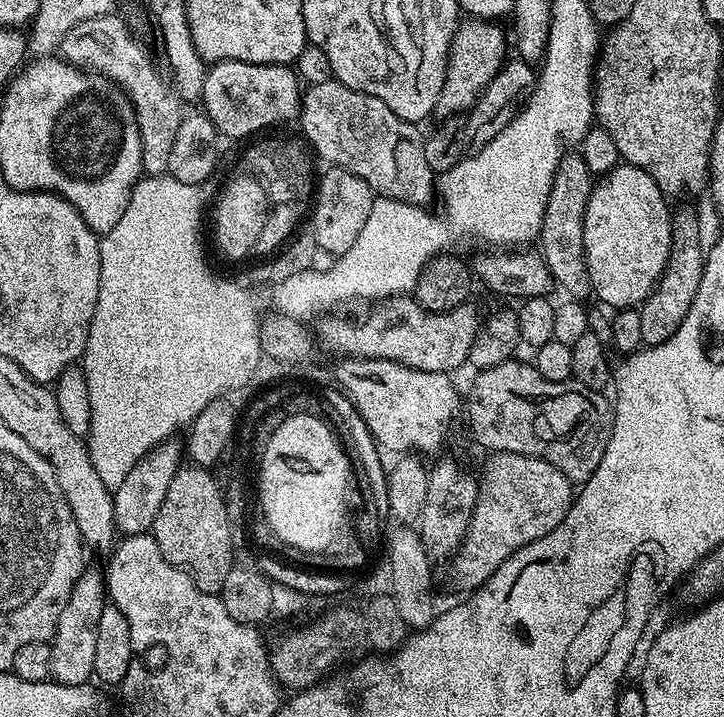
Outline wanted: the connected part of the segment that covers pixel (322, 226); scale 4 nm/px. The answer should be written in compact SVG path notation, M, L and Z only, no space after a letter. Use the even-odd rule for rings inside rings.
M329 167L327 171L328 173L324 177L319 177L318 187L314 192L316 209L312 212L310 235L317 240L317 246L321 253L329 252L329 257L335 258L346 254L346 250L350 250L350 246L354 246L354 242L358 242L358 234L362 234L362 226L366 226L366 218L370 218L370 206L374 199L374 193L370 185L362 182L362 178L358 178L346 170Z

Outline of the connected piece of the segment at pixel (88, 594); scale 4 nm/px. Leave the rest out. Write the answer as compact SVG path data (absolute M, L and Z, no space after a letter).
M84 571L74 582L74 590L70 590L70 598L62 608L58 618L56 632L50 641L51 679L57 684L78 686L87 684L94 676L94 649L98 638L98 622L102 618L102 610L106 603L106 576L103 571Z

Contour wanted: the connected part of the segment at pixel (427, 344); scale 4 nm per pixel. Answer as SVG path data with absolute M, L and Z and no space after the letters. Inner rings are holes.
M405 294L380 302L361 324L352 320L328 320L322 339L325 346L340 358L365 356L375 360L398 362L427 372L455 373L455 368L468 364L468 355L480 334L480 312L469 302L449 312L425 312L411 295Z

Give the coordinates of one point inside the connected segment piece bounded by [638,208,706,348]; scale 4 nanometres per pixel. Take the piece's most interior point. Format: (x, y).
(665, 309)

